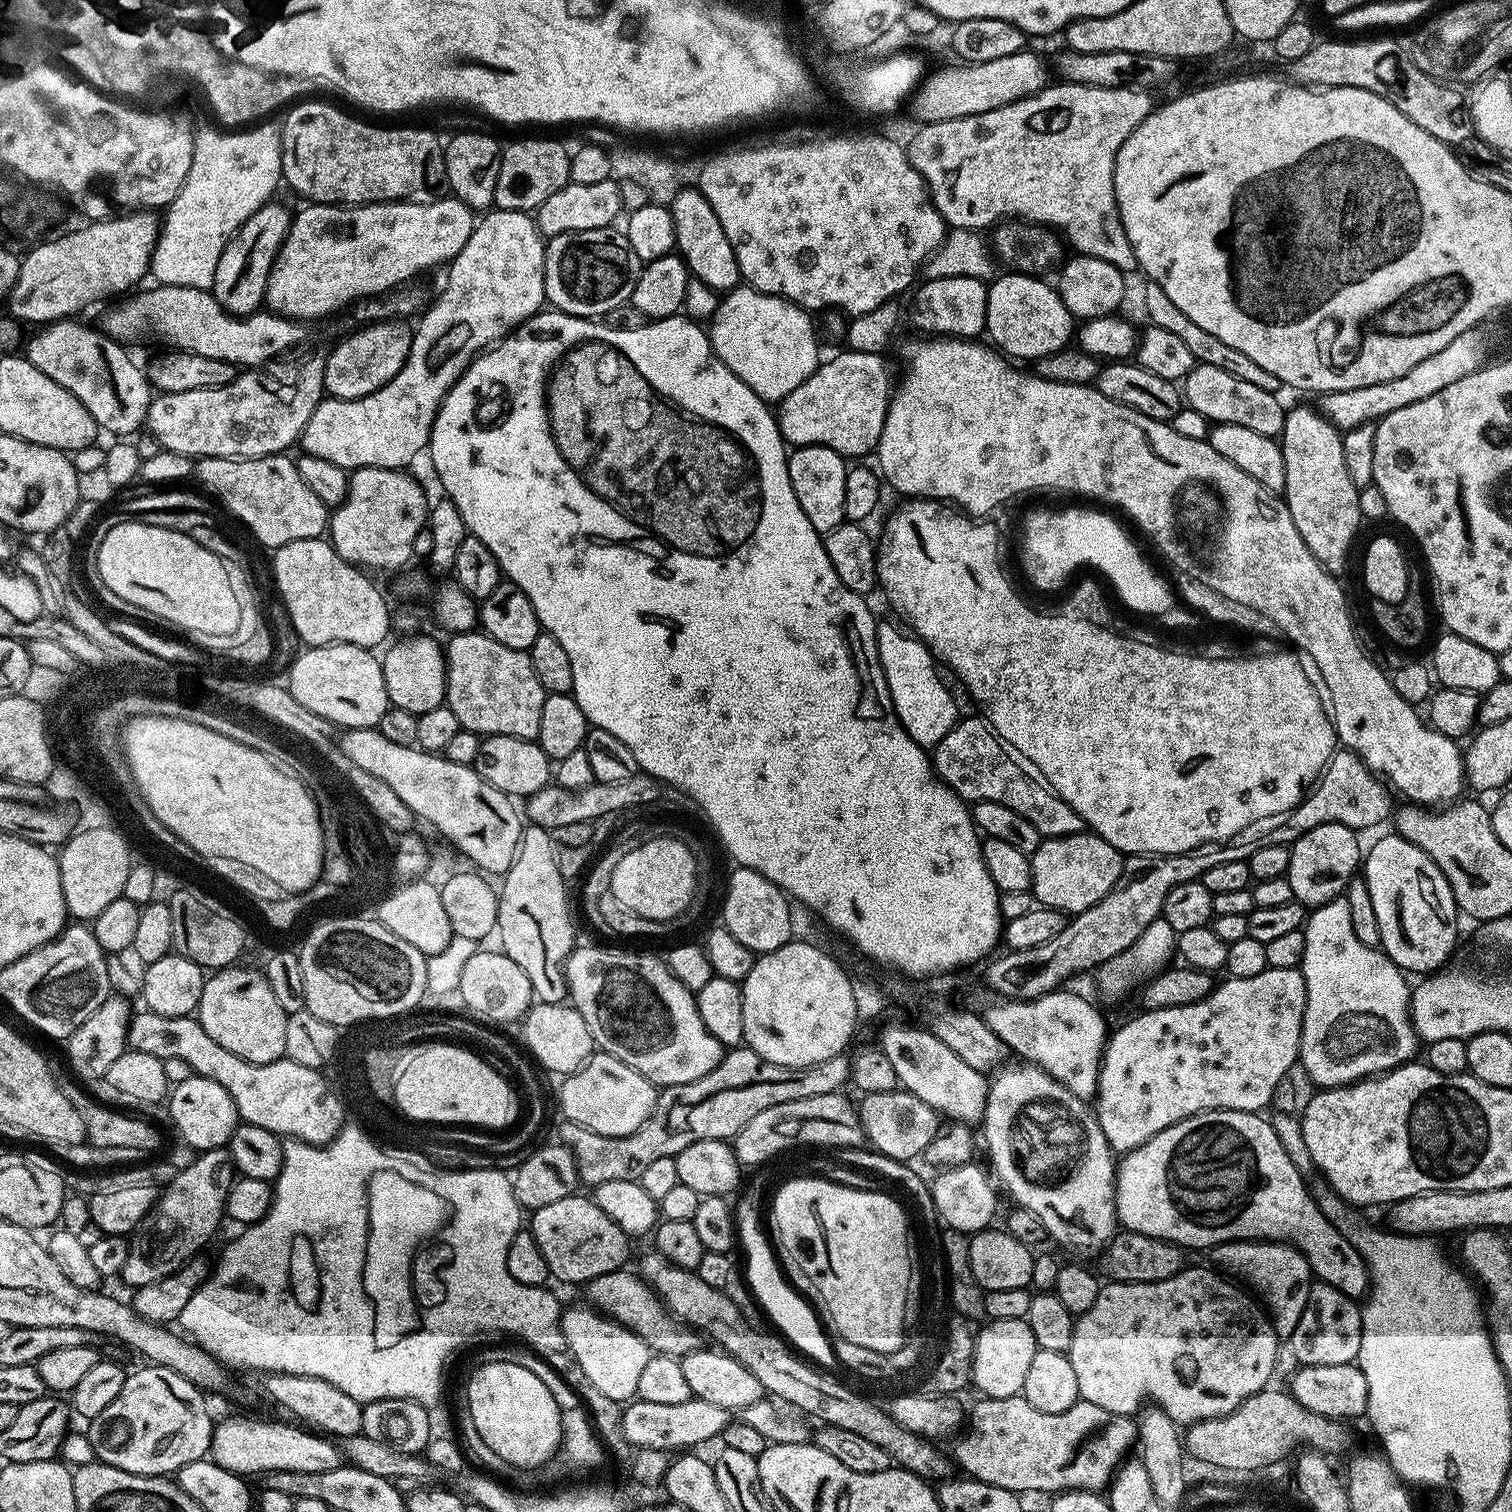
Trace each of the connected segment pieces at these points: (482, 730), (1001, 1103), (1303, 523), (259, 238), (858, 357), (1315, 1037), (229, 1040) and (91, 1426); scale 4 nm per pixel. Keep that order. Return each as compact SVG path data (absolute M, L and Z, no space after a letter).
M482 630L458 632L446 644L448 662L448 681L444 698L446 707L454 710L454 718L458 718L461 729L475 732L477 736L513 736L523 740L536 740L538 725L542 722L542 706L545 690L542 682L538 682L538 674L534 674L534 666L527 652L514 650L510 646L502 646L502 642L494 642Z
M1016 1062L1013 1068L1004 1066L999 1069L991 1077L988 1085L988 1100L984 1103L984 1118L982 1121L982 1129L984 1128L984 1140L982 1136L982 1144L988 1147L988 1156L992 1159L991 1171L996 1171L995 1179L1004 1183L1004 1188L1010 1195L1016 1199L1015 1203L1019 1207L1030 1210L1030 1214L1036 1216L1038 1222L1044 1228L1045 1233L1049 1237L1056 1239L1058 1243L1065 1244L1068 1248L1081 1248L1084 1252L1096 1252L1107 1248L1108 1243L1118 1231L1118 1221L1116 1218L1116 1165L1114 1153L1111 1146L1106 1142L1106 1138L1102 1134L1100 1128L1092 1128L1093 1124L1088 1124L1088 1154L1082 1158L1080 1168L1068 1178L1066 1184L1058 1184L1052 1188L1034 1188L1034 1184L1028 1184L1026 1180L1020 1178L1020 1174L1010 1166L1008 1162L1008 1140L1006 1140L1006 1128L1010 1128L1010 1120L1012 1120L1012 1102L1026 1102L1028 1096L1046 1096L1046 1098L1056 1098L1058 1102L1071 1102L1077 1100L1074 1094L1070 1094L1070 1090L1066 1090L1066 1086L1062 1086L1054 1078L1050 1078L1050 1074L1046 1074L1038 1066L1027 1062Z
M1296 408L1293 412L1291 409L1284 418L1282 447L1286 486L1282 499L1288 505L1290 518L1294 518L1294 526L1298 526L1298 534L1302 534L1302 542L1306 542L1316 561L1327 572L1340 574L1348 564L1352 539L1362 525L1358 510L1360 493L1354 482L1350 482L1350 473L1346 470L1341 429L1312 408Z
M264 204L243 222L241 228L227 242L218 260L211 293L230 315L246 317L251 312L261 311L272 263L290 230L293 215L293 209L288 209L284 204Z
M843 351L833 360L825 359L798 390L779 401L778 423L785 445L826 446L845 458L875 453L880 445L882 426L894 395L892 372L881 353Z
M1347 895L1311 909L1302 931L1306 938L1306 950L1299 970L1306 982L1306 1010L1302 1018L1298 1064L1316 1083L1315 1087L1320 1090L1340 1088L1344 1084L1375 1078L1415 1061L1418 1037L1412 1025L1409 977L1383 950L1362 946L1362 942L1358 942L1354 922L1350 922Z
M240 967L221 968L205 979L198 1019L202 1030L230 1054L238 1054L246 1062L269 1064L284 1056L289 1013L278 1006L263 971Z
M143 1367L125 1375L118 1398L114 1398L114 1402L110 1402L110 1406L106 1406L102 1414L91 1420L87 1425L86 1435L99 1463L139 1476L168 1476L179 1472L182 1466L205 1459L209 1455L214 1419L208 1413L208 1404L204 1401L205 1393L186 1378L182 1378L182 1374L174 1374L174 1370L169 1368Z

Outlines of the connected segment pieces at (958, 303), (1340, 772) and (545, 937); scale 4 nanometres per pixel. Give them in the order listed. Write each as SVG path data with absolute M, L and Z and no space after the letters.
M938 278L925 279L923 283L915 289L916 297L912 300L912 324L920 331L917 333L932 338L976 338L979 332L981 335L985 331L988 297L985 281L978 278Z
M1337 750L1328 759L1327 766L1320 773L1306 798L1283 819L1271 825L1273 828L1269 830L1266 842L1270 846L1283 844L1291 846L1299 836L1314 830L1314 826L1322 826L1326 822L1338 822L1342 826L1350 826L1357 830L1376 828L1387 816L1389 819L1393 815L1392 799L1394 796L1389 785L1375 772L1371 772L1353 752Z
M529 823L520 833L520 851L516 853L516 860L503 873L504 885L498 888L500 905L496 927L499 947L526 970L532 995L542 1004L562 1004L569 999L564 964L577 943L572 933L572 916L568 913L564 876L556 861L557 848L549 829Z

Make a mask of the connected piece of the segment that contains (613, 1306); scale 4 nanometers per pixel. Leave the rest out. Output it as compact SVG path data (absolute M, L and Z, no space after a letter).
M628 1271L607 1272L598 1278L589 1280L586 1285L587 1303L612 1320L618 1321L623 1328L629 1328L631 1332L641 1336L653 1353L679 1358L688 1352L696 1351L698 1347L697 1333L681 1324L664 1307L655 1290L647 1282L641 1280L635 1271Z

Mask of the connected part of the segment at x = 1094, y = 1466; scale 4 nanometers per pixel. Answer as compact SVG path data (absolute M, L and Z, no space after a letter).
M1022 1394L1010 1398L985 1396L977 1401L977 1404L970 1408L966 1427L951 1441L953 1444L950 1455L955 1467L959 1471L961 1468L964 1471L961 1473L967 1474L971 1479L981 1480L990 1486L1002 1486L1002 1490L1017 1494L1055 1494L1068 1492L1071 1488L1087 1492L1107 1489L1117 1468L1131 1453L1128 1451L1131 1448L1133 1451L1138 1440L1138 1424L1132 1416L1119 1416L1110 1410L1102 1410L1102 1406L1094 1406L1094 1402L1082 1399L1070 1406L1070 1410L1062 1410L1062 1414L1042 1414L1042 1410L1034 1410L1034 1406L1030 1406L1030 1402L1026 1402Z

